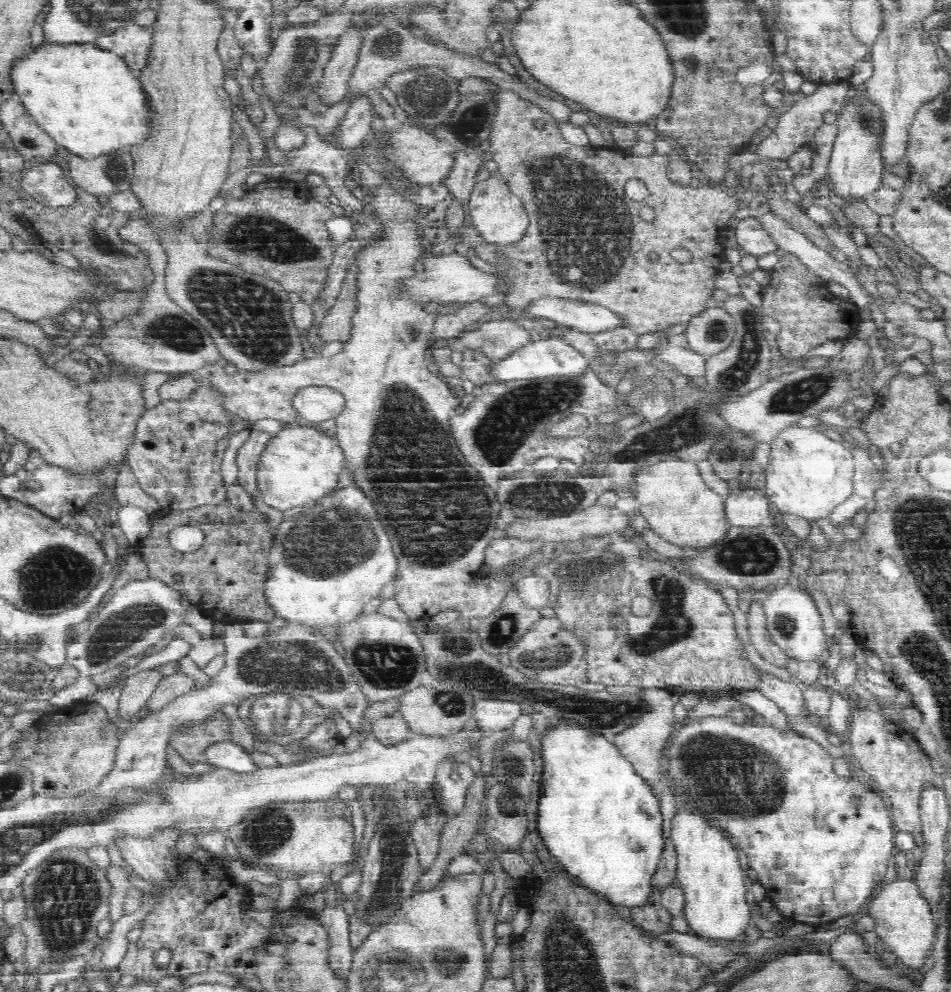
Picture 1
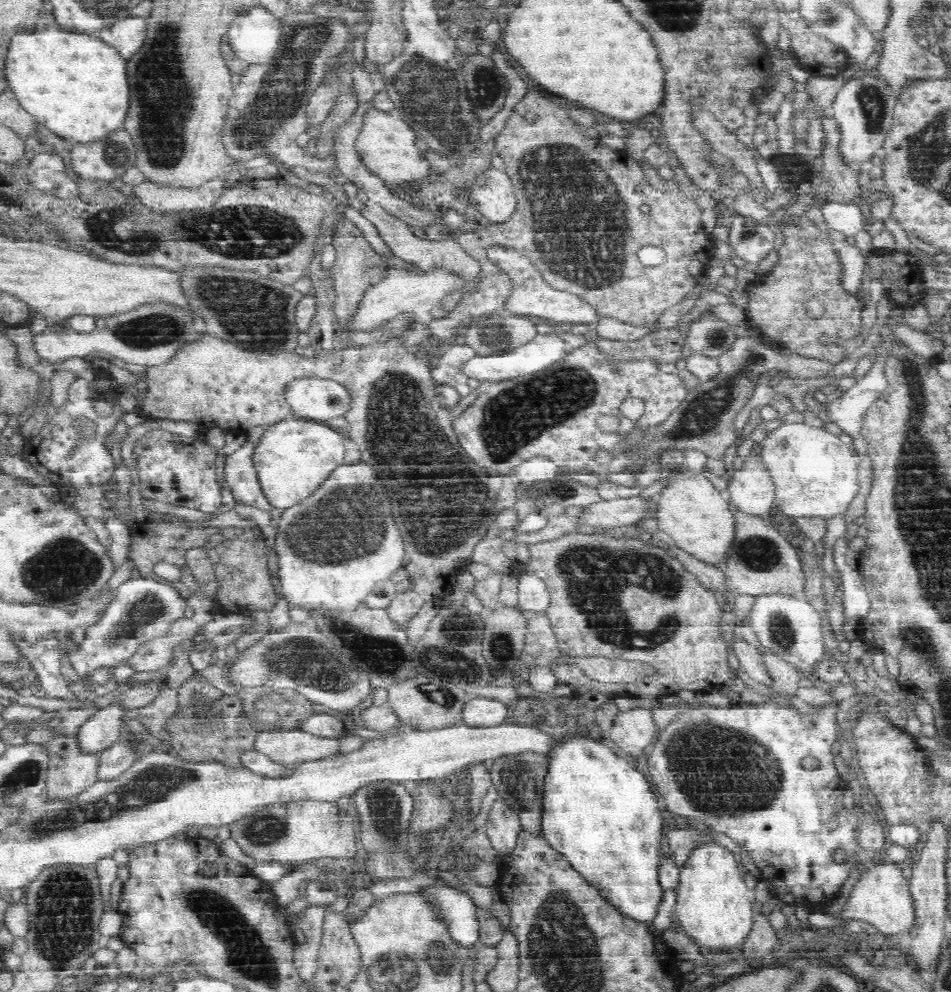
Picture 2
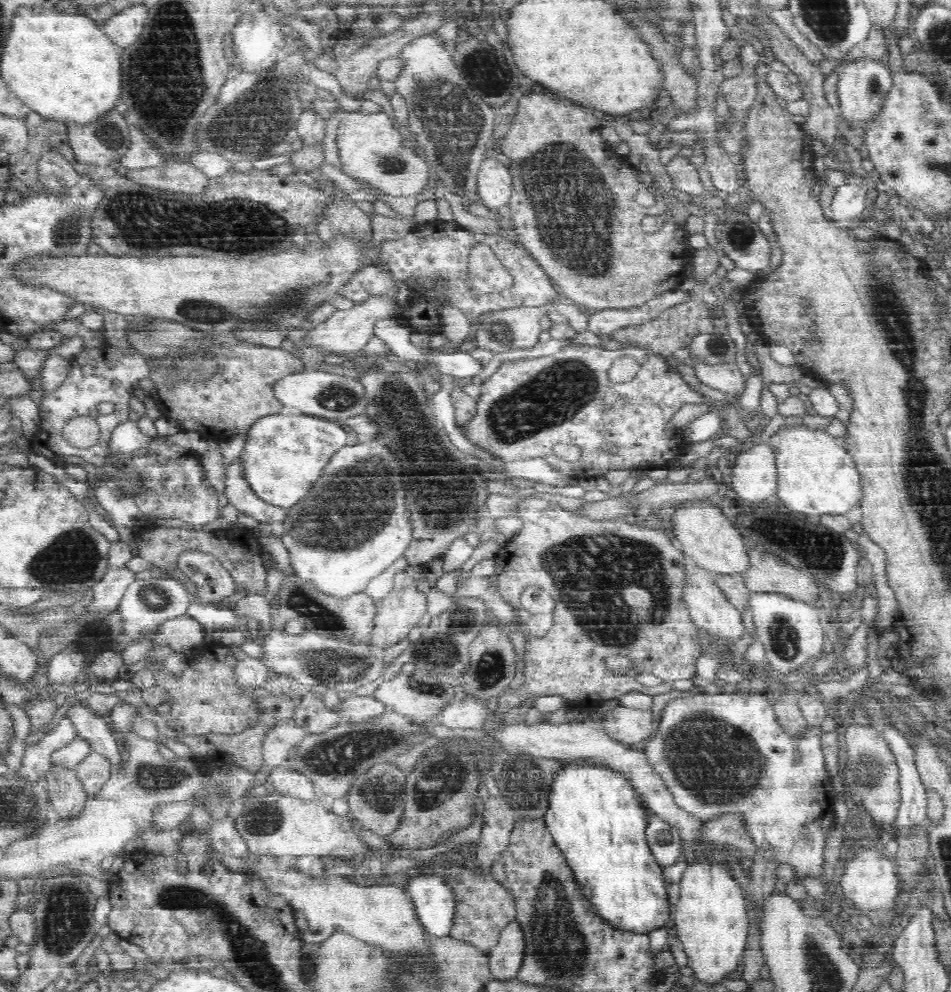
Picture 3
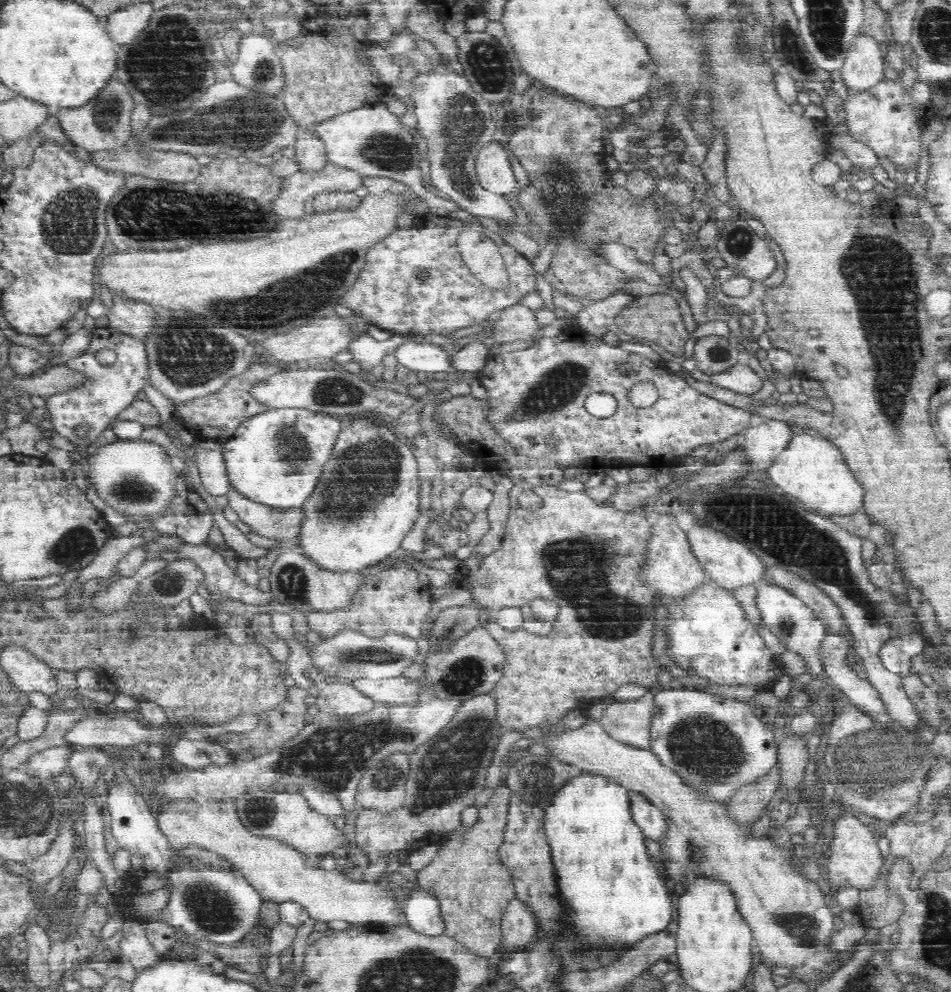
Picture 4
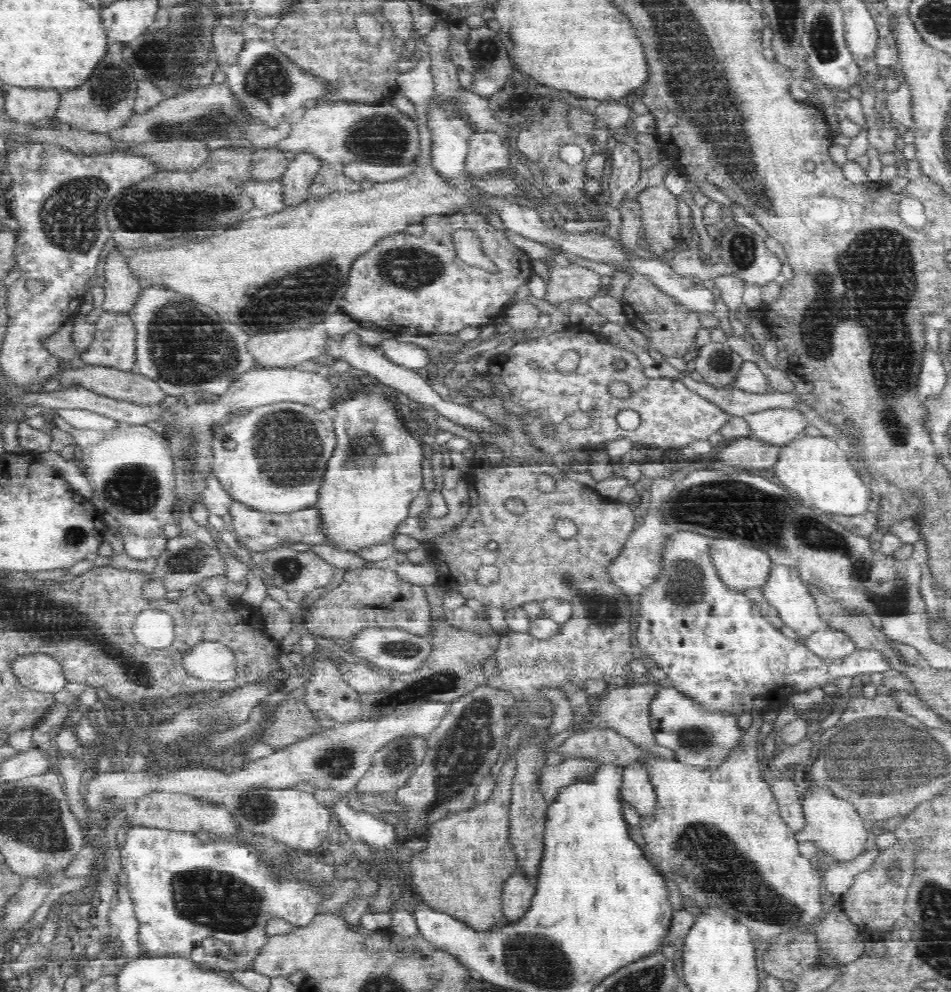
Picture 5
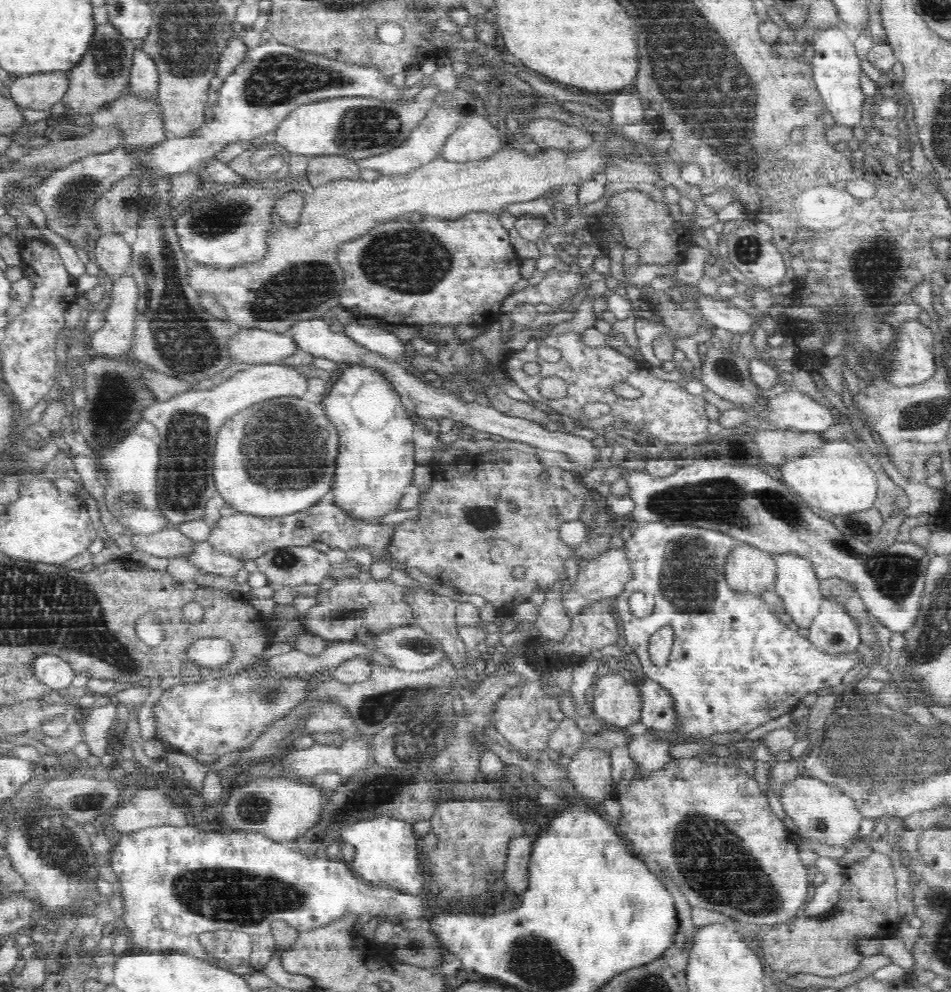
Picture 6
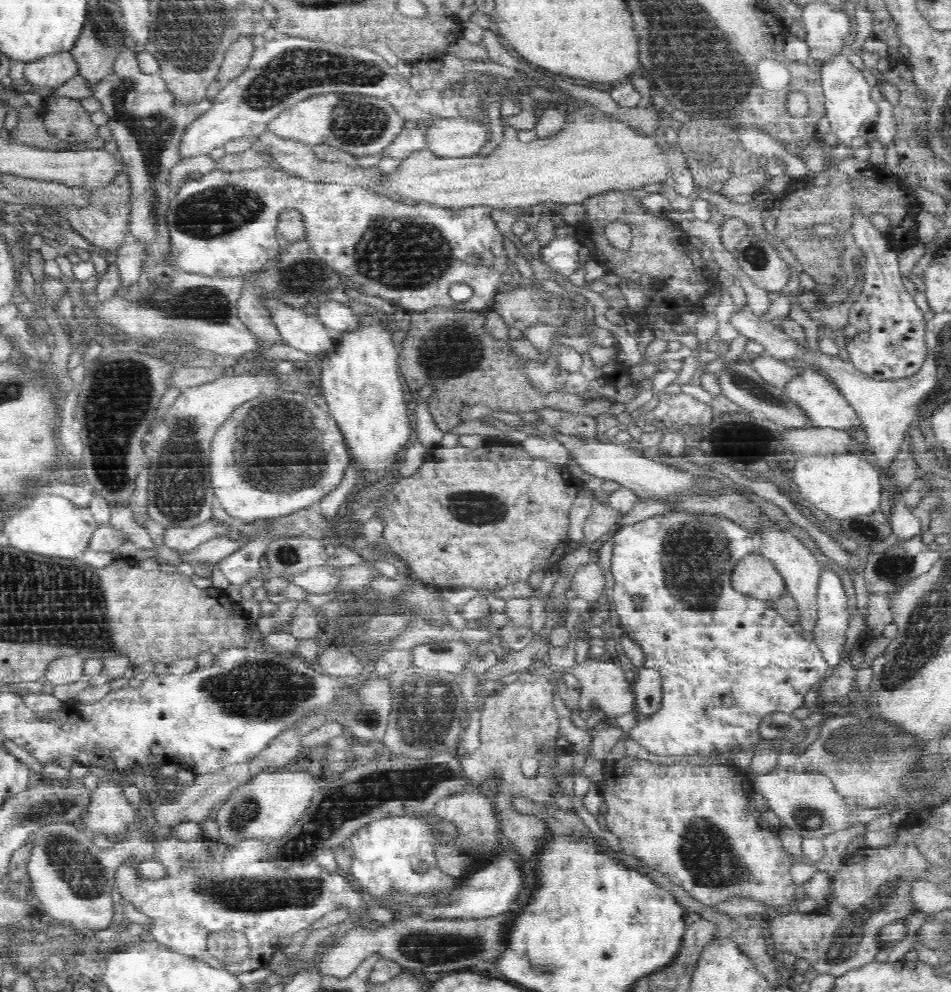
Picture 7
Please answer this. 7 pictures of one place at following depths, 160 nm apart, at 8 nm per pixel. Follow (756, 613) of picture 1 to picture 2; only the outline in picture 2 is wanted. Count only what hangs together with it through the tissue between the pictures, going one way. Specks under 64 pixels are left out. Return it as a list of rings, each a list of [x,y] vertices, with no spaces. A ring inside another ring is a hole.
[[[766,649],[761,652],[761,655],[768,669],[768,674],[774,678],[772,688],[780,694],[795,695],[800,680],[798,669]]]

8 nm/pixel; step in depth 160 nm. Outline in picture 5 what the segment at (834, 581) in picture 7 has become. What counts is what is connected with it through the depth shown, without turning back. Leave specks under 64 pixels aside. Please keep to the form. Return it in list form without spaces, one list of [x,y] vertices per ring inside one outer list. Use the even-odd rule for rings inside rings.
[[[828,626],[810,634],[804,642],[816,656],[823,657],[823,660],[840,660],[857,649],[848,635]]]

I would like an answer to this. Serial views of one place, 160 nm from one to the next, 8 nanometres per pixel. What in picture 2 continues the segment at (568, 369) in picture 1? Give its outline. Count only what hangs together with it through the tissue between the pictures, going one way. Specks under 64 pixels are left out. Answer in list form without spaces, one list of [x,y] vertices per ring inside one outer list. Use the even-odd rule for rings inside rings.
[[[538,334],[532,342],[524,346],[520,346],[518,349],[512,350],[511,352],[504,352],[503,354],[481,356],[470,358],[464,362],[462,370],[469,378],[475,378],[479,381],[500,381],[506,379],[516,378],[516,376],[524,376],[526,374],[534,374],[548,366],[552,366],[554,362],[558,360],[564,360],[569,354],[568,350],[565,350],[565,343],[554,336],[554,334]]]

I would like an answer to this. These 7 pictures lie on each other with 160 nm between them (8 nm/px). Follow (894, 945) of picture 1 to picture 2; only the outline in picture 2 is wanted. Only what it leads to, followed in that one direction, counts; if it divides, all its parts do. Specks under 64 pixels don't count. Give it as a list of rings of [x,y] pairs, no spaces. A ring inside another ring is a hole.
[[[880,863],[880,866],[868,870],[854,886],[850,902],[844,906],[840,918],[865,920],[889,938],[895,934],[912,932],[912,924],[916,922],[916,911],[913,910],[909,881],[902,875],[900,867],[894,863]]]

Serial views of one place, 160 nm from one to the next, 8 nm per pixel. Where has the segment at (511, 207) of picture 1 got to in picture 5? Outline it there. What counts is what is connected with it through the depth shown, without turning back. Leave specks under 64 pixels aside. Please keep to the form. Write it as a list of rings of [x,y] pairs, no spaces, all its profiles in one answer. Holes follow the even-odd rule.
[[[492,131],[472,132],[468,138],[468,156],[464,158],[464,166],[469,174],[474,176],[488,176],[490,172],[500,172],[502,168],[510,166],[509,148],[502,143],[502,136]]]

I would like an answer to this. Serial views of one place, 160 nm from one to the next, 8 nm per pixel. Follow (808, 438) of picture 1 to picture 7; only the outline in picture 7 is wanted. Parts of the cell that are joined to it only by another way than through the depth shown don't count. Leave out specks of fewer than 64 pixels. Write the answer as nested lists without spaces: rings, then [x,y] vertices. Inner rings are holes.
[[[848,453],[801,456],[793,471],[800,495],[818,510],[838,520],[871,515],[879,509],[884,496],[883,481],[876,466],[862,456]]]

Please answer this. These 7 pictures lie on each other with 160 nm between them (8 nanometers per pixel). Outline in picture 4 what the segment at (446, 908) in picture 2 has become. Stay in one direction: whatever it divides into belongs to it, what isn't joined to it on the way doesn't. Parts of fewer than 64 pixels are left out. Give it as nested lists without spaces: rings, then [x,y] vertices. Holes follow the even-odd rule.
[[[415,887],[406,901],[402,903],[404,922],[416,932],[428,936],[438,936],[444,932],[440,902],[433,892]]]

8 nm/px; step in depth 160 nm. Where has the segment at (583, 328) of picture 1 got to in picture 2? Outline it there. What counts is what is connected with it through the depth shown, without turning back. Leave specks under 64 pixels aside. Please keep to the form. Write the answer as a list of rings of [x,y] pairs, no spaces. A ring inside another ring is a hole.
[[[492,246],[487,250],[489,259],[507,274],[513,283],[512,295],[506,300],[504,313],[537,318],[550,318],[556,322],[571,322],[572,324],[586,325],[600,320],[596,310],[581,300],[578,296],[569,292],[558,291],[548,282],[544,281],[542,274],[536,271],[536,267],[523,254],[512,248]]]

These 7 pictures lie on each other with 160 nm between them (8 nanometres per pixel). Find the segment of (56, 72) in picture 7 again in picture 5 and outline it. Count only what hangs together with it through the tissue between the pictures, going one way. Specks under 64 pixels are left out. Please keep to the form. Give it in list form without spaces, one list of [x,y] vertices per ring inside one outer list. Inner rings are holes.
[[[5,88],[4,108],[7,118],[29,124],[55,116],[60,90],[55,88]]]

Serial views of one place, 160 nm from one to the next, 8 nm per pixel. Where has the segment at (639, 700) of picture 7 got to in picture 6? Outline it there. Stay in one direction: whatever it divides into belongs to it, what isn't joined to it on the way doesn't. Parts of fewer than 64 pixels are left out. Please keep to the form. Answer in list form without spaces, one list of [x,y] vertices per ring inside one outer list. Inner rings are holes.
[[[638,675],[637,684],[641,702],[641,722],[656,731],[670,730],[674,722],[674,710],[668,691],[659,682],[645,675]]]

